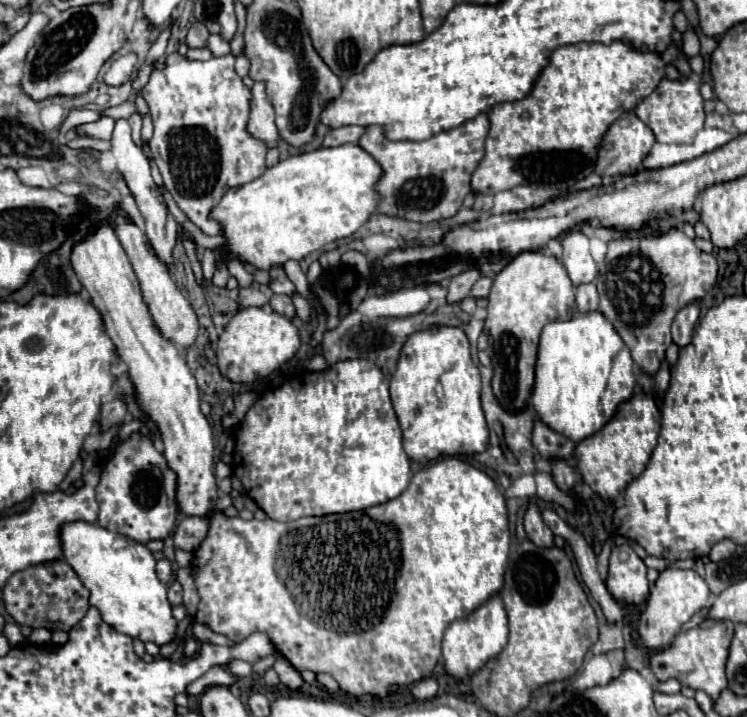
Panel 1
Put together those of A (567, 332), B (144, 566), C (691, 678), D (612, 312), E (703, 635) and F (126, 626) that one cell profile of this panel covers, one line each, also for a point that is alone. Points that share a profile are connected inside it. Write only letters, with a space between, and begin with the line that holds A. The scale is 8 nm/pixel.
A
B F
C E
D

